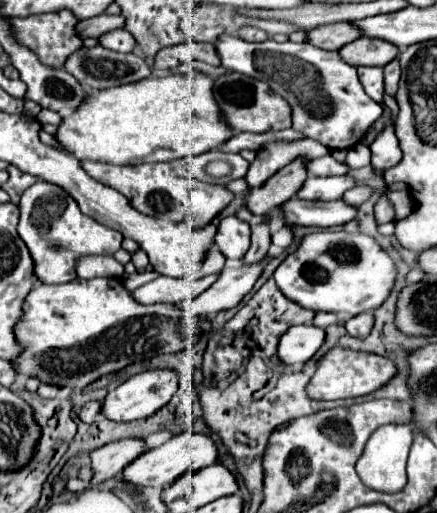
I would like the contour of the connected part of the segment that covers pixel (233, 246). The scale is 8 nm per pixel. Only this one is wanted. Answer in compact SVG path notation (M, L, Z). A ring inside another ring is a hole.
M227 216L217 226L215 244L229 260L239 260L245 256L247 248L251 246L251 230L249 224L239 220L237 216Z

